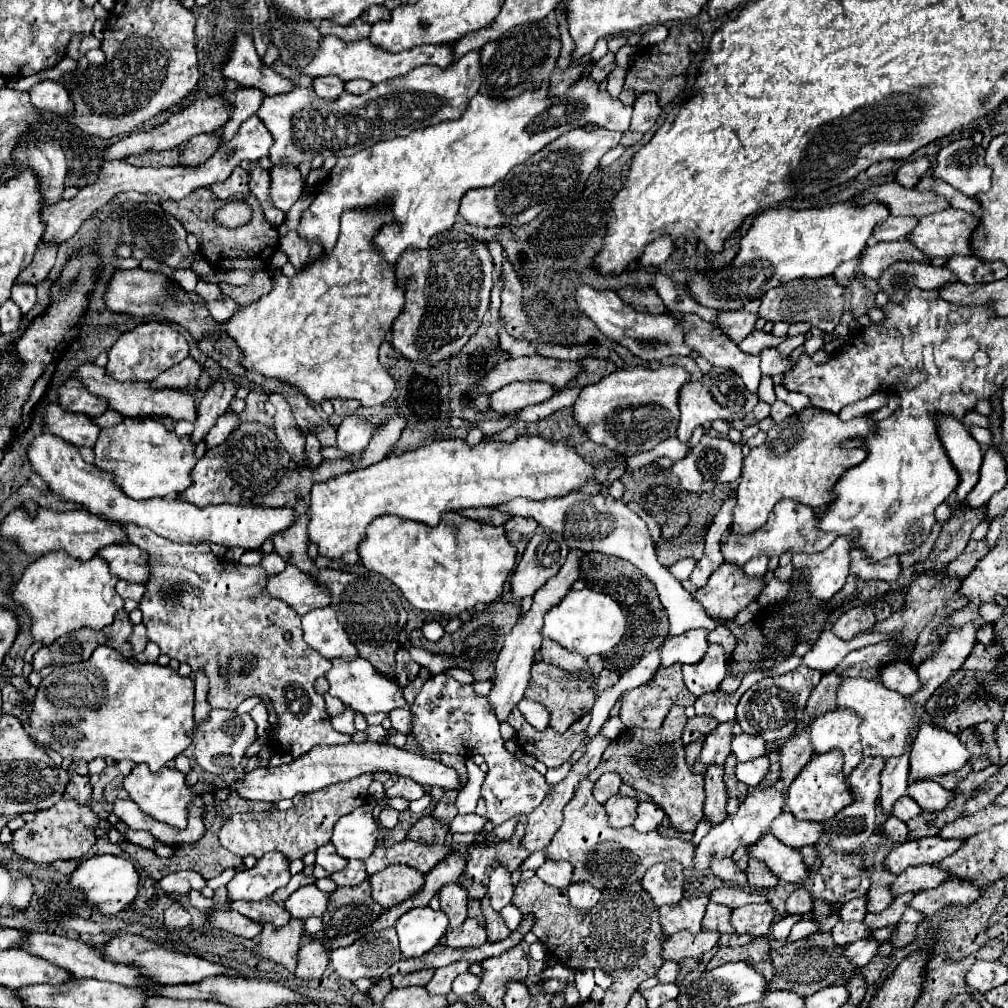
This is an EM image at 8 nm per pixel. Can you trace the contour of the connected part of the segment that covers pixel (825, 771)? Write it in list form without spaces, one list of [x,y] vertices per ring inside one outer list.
[[[831,751],[827,755],[815,755],[803,767],[803,771],[797,775],[797,779],[793,781],[793,785],[787,791],[787,803],[789,803],[789,809],[795,815],[795,819],[825,823],[851,803],[849,785],[843,779],[841,767],[843,767],[843,755],[839,751]]]

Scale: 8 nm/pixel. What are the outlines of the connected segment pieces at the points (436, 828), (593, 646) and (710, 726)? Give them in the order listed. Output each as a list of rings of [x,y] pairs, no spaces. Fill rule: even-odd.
[[[431,815],[421,817],[407,833],[407,839],[415,839],[421,843],[445,843],[447,827],[441,827]]]
[[[585,587],[581,591],[569,591],[563,603],[547,611],[541,635],[557,641],[561,647],[567,647],[569,651],[581,653],[587,659],[591,655],[603,655],[613,645],[617,645],[625,633],[625,623],[625,613],[617,601],[613,601],[605,593],[597,593]]]
[[[693,717],[693,719],[689,719],[687,721],[687,725],[685,725],[685,731],[683,731],[683,737],[681,737],[681,741],[683,741],[683,745],[689,745],[689,743],[693,743],[693,741],[697,741],[701,735],[707,735],[709,731],[713,731],[715,727],[717,727],[719,723],[715,721],[715,719],[711,719],[711,717]]]

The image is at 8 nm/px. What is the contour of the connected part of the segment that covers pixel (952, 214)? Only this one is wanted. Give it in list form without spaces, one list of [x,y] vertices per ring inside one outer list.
[[[943,209],[935,215],[919,219],[919,225],[907,241],[919,247],[927,259],[949,257],[949,255],[971,255],[969,237],[977,227],[979,219],[959,209]]]

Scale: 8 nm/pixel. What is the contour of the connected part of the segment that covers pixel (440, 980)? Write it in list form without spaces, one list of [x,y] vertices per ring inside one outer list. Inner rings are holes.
[[[457,961],[457,963],[451,963],[451,965],[447,965],[447,967],[437,969],[435,975],[433,975],[433,979],[425,985],[427,993],[431,993],[431,995],[447,995],[447,993],[451,991],[453,979],[455,979],[457,975],[465,973],[469,965],[471,965],[471,963],[467,963],[467,961]]]

